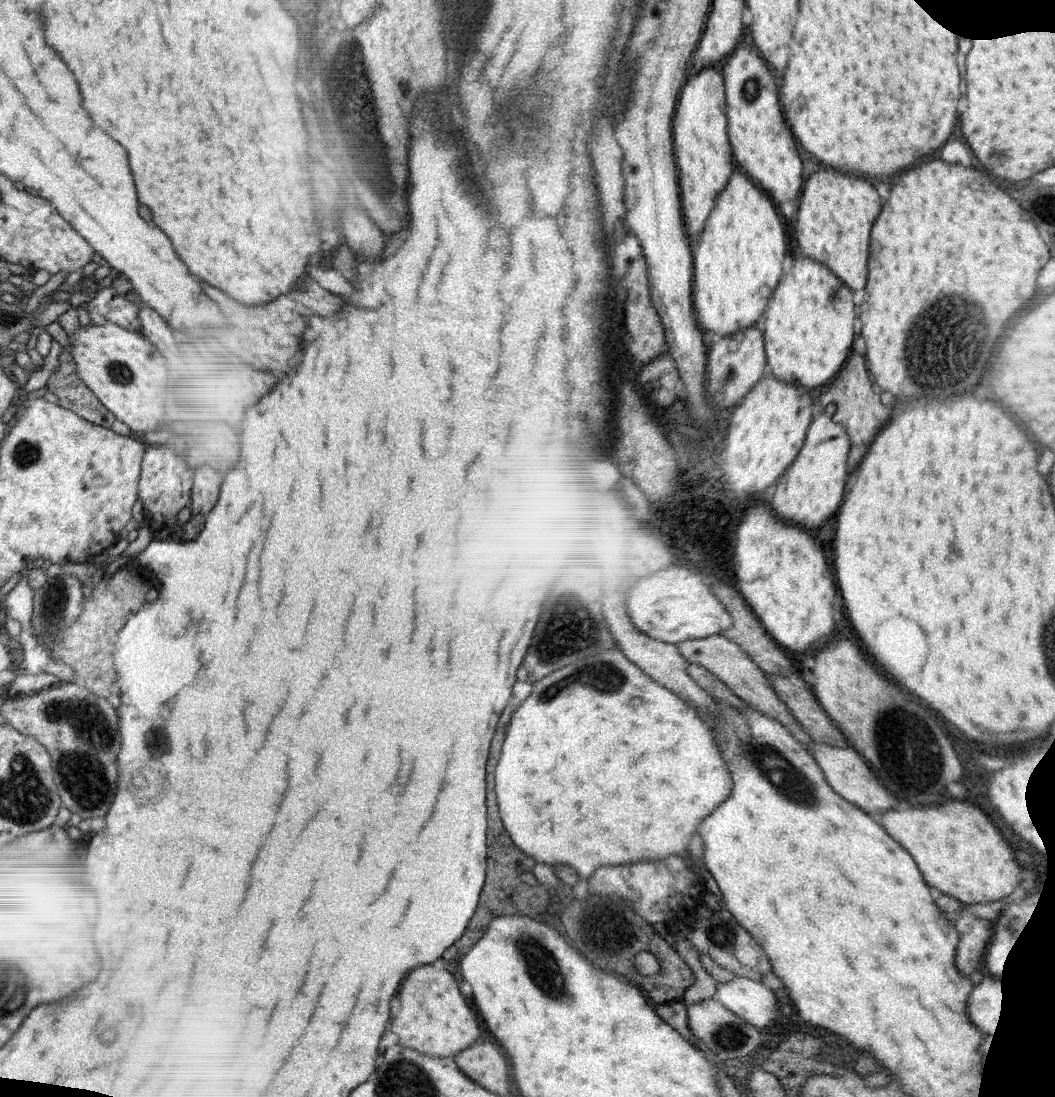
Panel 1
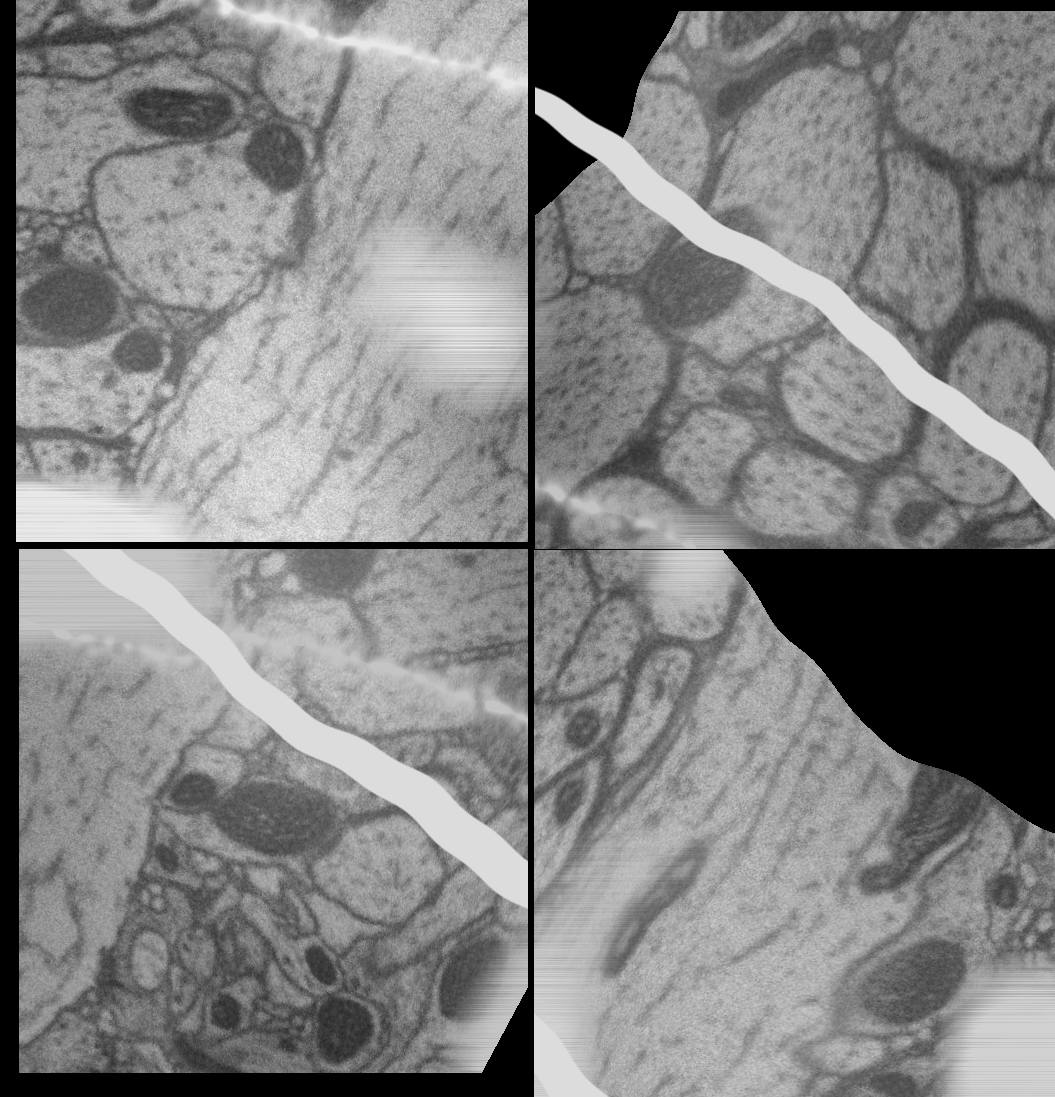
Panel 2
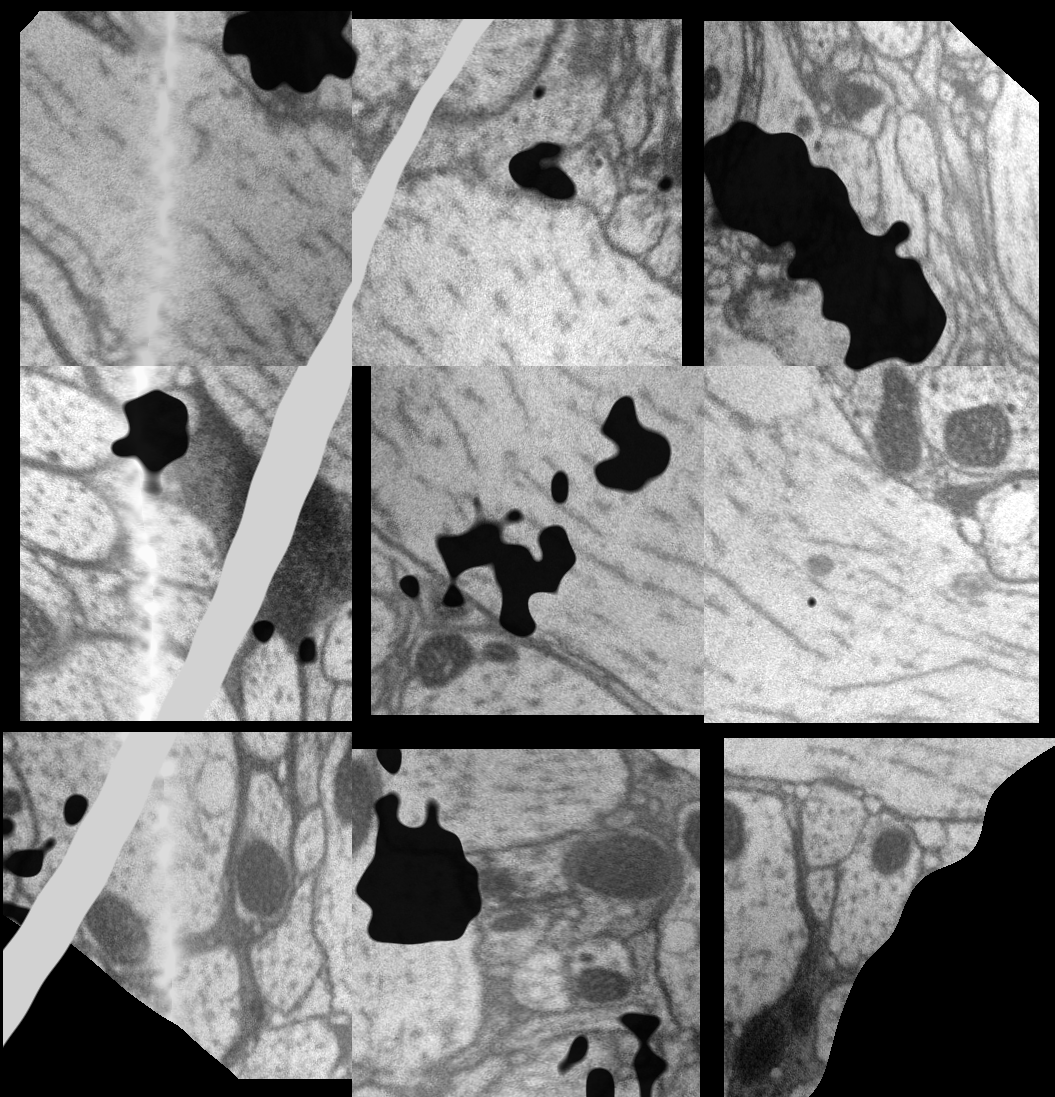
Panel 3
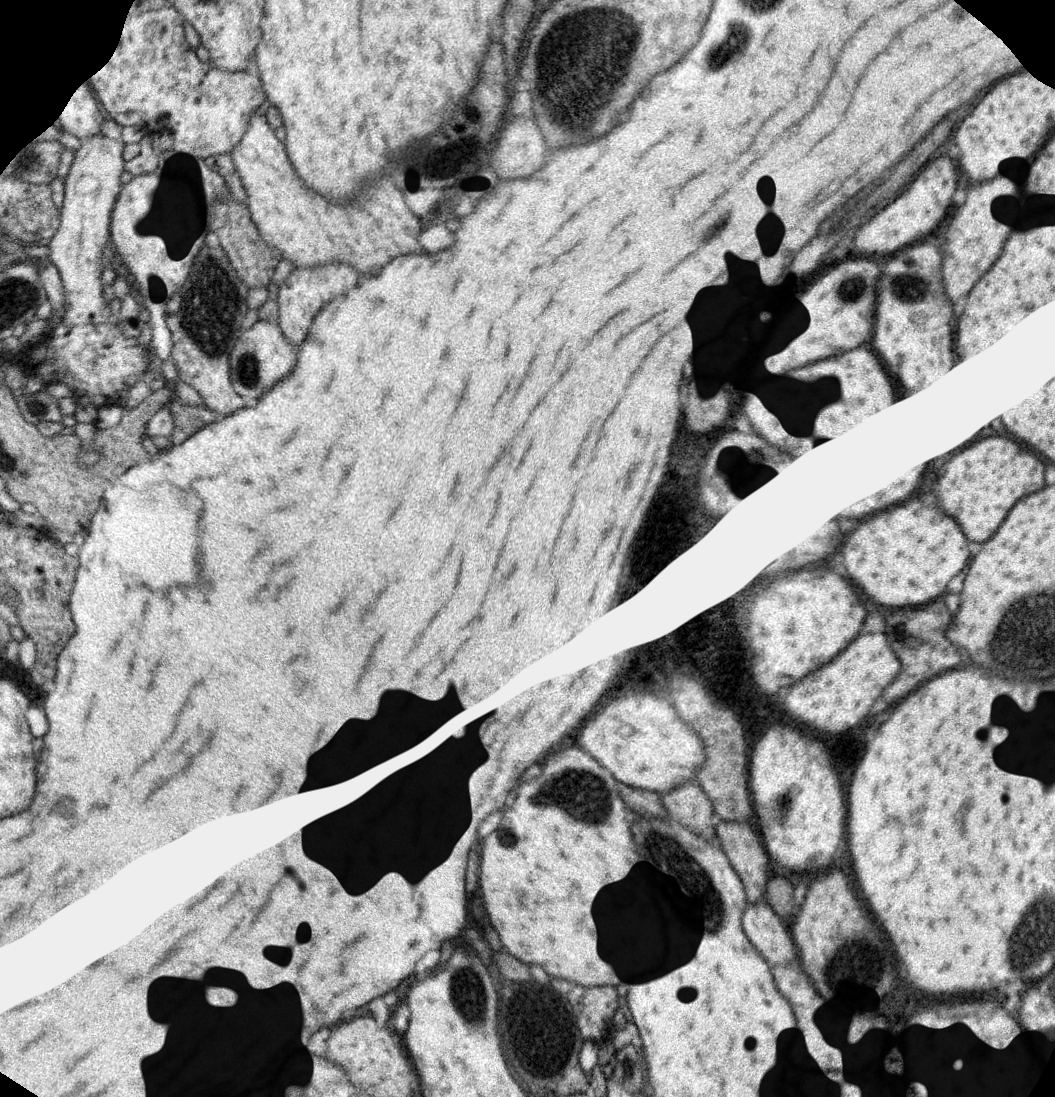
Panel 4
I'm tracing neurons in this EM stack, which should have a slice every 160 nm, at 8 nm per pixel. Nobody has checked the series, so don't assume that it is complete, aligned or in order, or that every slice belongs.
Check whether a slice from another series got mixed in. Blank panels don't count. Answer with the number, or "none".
none

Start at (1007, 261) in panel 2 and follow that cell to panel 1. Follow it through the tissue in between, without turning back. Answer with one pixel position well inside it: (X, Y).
(763, 146)

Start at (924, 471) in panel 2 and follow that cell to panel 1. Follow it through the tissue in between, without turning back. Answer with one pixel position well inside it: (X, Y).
(741, 260)

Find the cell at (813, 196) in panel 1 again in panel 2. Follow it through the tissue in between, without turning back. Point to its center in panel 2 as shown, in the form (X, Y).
(921, 252)

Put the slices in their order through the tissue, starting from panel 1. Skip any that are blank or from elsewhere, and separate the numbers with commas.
1, 3, 4, 2

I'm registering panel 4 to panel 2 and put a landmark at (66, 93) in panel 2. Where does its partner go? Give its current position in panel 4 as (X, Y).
(734, 947)

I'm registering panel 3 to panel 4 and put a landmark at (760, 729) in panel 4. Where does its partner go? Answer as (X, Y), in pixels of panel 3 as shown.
(283, 651)

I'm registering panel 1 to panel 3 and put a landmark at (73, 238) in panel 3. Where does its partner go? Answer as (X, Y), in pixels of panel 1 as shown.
(620, 92)

